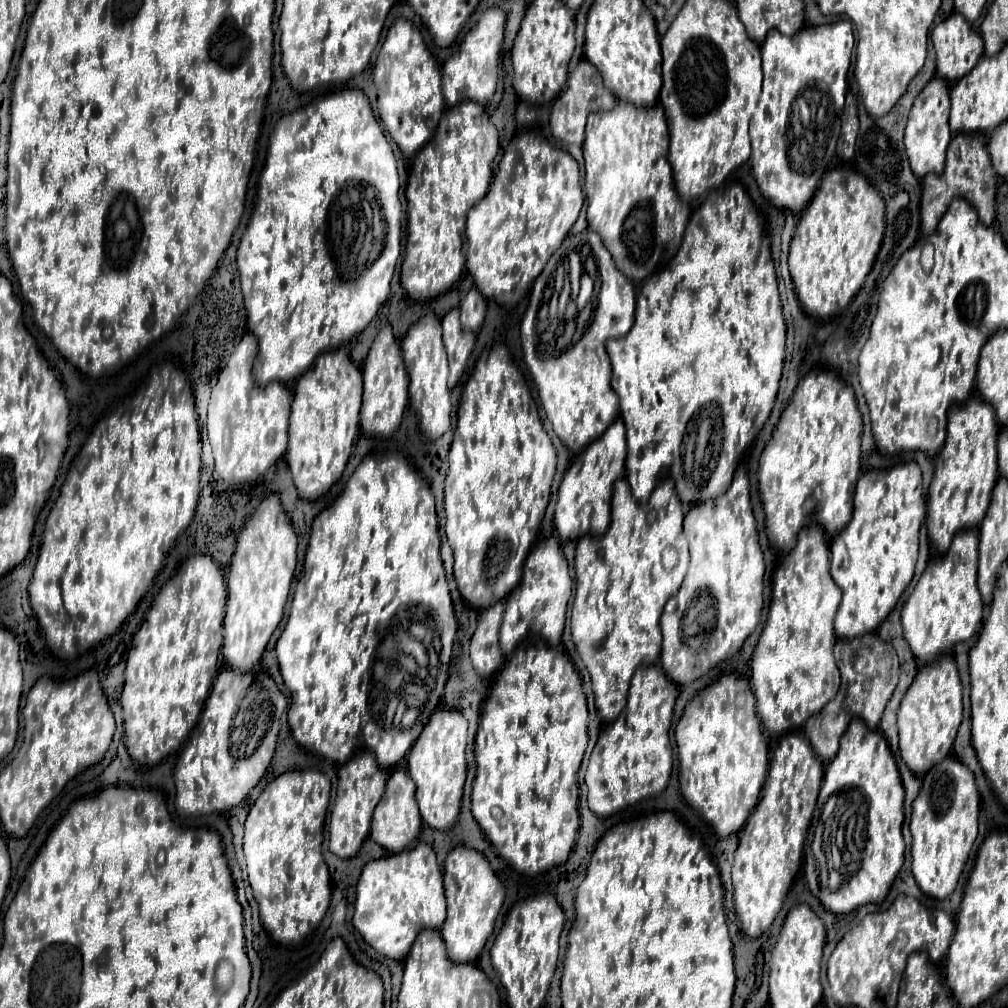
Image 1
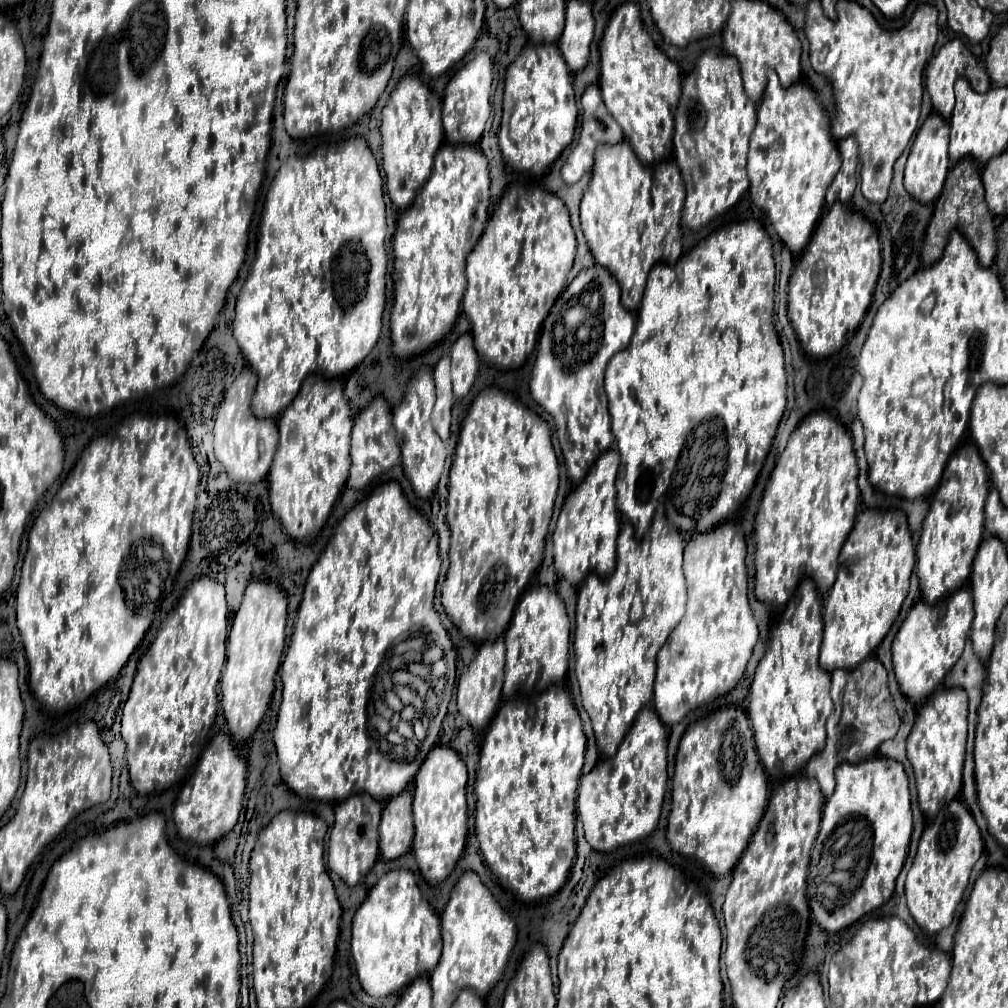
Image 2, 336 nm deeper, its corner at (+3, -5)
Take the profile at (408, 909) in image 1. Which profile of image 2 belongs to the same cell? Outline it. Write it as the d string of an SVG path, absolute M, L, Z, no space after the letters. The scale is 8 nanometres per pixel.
M396 869L380 877L356 911L352 925L352 957L362 989L374 997L400 993L418 977L428 977L442 953L440 921L424 901L412 871Z

